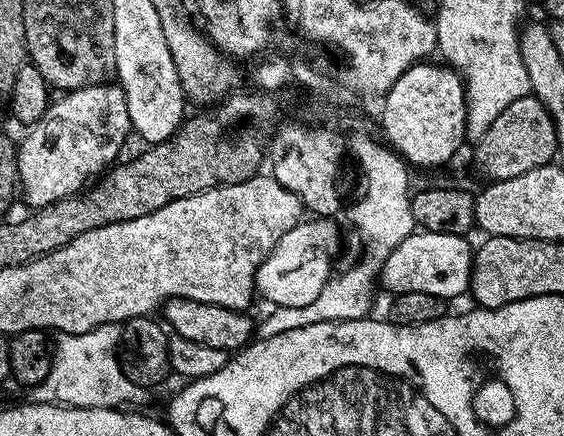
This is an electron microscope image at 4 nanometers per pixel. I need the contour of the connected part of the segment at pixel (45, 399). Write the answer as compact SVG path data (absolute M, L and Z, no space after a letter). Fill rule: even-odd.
M107 323L84 334L59 334L53 344L50 373L45 381L27 390L25 402L112 410L146 404L151 390L138 386L125 374L119 361L120 341L121 326L117 323Z

